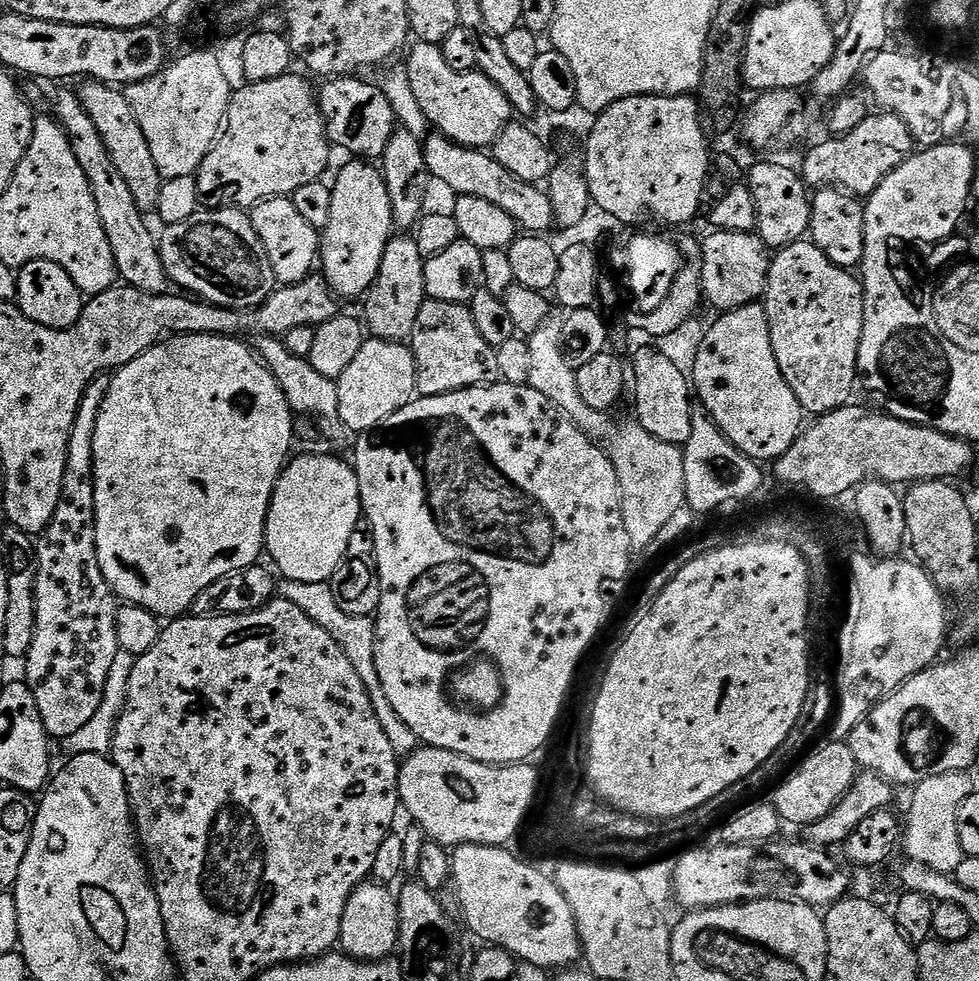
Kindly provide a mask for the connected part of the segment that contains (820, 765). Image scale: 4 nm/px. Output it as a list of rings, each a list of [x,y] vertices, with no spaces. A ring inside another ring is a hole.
[[[847,742],[827,743],[821,748],[813,747],[799,761],[801,764],[777,786],[776,793],[771,793],[772,805],[778,810],[781,821],[788,823],[789,820],[792,824],[807,826],[826,818],[826,814],[830,814],[832,807],[848,793],[856,780],[858,765]]]

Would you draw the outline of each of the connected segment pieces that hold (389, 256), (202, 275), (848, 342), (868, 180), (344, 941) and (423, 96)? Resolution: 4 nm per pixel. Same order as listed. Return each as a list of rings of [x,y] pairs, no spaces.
[[[396,234],[389,240],[382,254],[382,266],[362,300],[362,320],[375,339],[404,342],[411,337],[414,322],[418,322],[418,310],[422,310],[426,299],[425,259],[411,235]]]
[[[213,207],[212,212],[201,210],[195,212],[186,222],[167,225],[158,236],[160,257],[166,266],[166,274],[177,289],[191,294],[209,304],[220,308],[256,308],[270,298],[278,285],[274,278],[274,270],[270,266],[270,258],[266,258],[266,250],[262,246],[262,238],[252,225],[252,217],[247,211],[239,208]]]
[[[808,238],[779,249],[771,257],[768,265],[768,284],[764,288],[762,303],[770,326],[770,342],[774,346],[774,358],[778,358],[778,370],[782,370],[782,378],[786,378],[786,386],[794,390],[794,398],[798,398],[805,413],[812,418],[825,416],[827,412],[833,412],[839,408],[847,408],[853,403],[852,391],[856,388],[856,380],[858,384],[858,350],[864,329],[864,285],[857,277],[855,280],[852,276],[855,275],[849,269],[834,266],[834,262],[830,262],[830,258],[826,258],[826,254],[822,254],[822,250],[818,250],[818,246],[814,246]]]
[[[883,110],[870,114],[866,122],[854,126],[841,136],[832,136],[816,144],[804,156],[802,175],[809,189],[819,190],[825,186],[839,188],[857,198],[867,198],[878,190],[878,186],[902,162],[913,155],[914,137],[912,132],[893,112]]]
[[[387,883],[359,884],[342,910],[339,951],[354,960],[387,960],[397,951],[400,942],[400,901]]]
[[[413,43],[407,56],[408,81],[414,90],[414,98],[418,98],[418,106],[422,106],[422,114],[426,114],[429,125],[439,135],[467,148],[484,150],[495,145],[496,139],[514,116],[512,103],[506,98],[506,94],[479,70],[453,70],[446,63],[444,49],[439,44]]]

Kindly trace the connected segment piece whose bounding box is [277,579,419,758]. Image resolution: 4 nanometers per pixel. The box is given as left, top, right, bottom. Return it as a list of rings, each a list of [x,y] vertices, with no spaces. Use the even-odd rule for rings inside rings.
[[[281,579],[277,583],[277,593],[281,599],[297,605],[308,618],[316,622],[318,626],[322,626],[342,646],[343,653],[353,663],[354,670],[358,673],[358,678],[362,680],[367,693],[370,694],[371,705],[375,708],[378,722],[381,723],[382,730],[385,731],[386,738],[389,739],[390,746],[393,747],[396,756],[403,758],[415,752],[419,745],[419,740],[406,722],[402,722],[402,718],[398,718],[398,714],[395,713],[394,706],[391,705],[390,700],[387,698],[381,679],[378,676],[375,619],[369,616],[350,615],[342,610],[338,606],[331,583],[306,583]]]

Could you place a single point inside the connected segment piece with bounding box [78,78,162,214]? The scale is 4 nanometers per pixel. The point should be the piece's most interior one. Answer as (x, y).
(115, 118)

